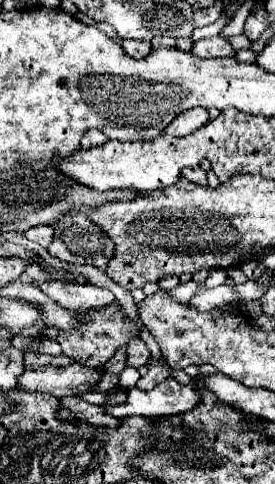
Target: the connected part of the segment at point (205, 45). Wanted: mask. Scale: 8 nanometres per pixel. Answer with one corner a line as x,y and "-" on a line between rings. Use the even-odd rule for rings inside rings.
215,36
215,38
205,38
205,40
195,42
191,54
199,58
223,58
223,56
233,56
235,50
231,48
231,44
225,38

